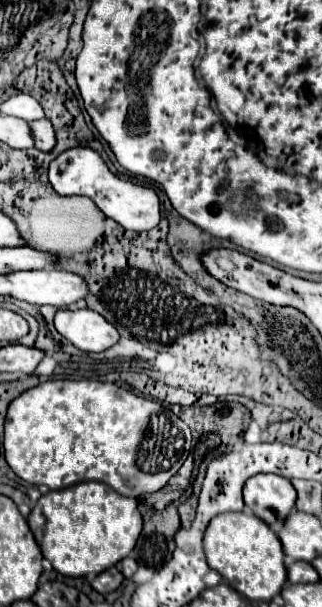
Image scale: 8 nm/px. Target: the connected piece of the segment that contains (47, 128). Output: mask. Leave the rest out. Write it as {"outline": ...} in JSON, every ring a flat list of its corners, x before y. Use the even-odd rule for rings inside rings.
{"outline":[[36,120,32,122,32,132,34,132,34,140,36,140,36,148,42,152,50,152,56,144,56,134,54,134,54,126,50,120]]}

